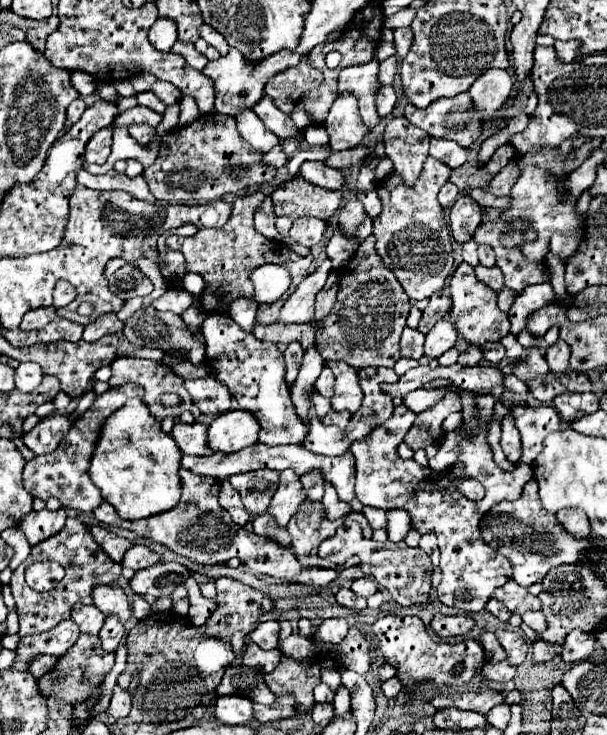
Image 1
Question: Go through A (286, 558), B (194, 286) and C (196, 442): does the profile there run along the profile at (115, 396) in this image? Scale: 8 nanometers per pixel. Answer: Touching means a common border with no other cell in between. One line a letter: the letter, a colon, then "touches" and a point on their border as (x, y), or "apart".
A: touches (98, 505)
B: apart
C: apart

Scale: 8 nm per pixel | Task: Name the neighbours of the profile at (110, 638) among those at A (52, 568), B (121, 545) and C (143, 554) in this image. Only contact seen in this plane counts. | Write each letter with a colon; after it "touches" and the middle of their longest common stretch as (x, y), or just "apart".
A: apart
B: apart
C: apart

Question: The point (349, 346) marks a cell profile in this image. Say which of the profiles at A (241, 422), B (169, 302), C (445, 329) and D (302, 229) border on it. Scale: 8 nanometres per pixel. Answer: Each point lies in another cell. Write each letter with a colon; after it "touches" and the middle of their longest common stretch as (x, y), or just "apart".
A: apart
B: apart
C: apart
D: apart

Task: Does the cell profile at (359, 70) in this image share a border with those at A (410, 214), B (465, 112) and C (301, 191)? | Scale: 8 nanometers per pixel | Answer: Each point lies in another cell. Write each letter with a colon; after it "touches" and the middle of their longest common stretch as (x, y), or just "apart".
A: apart
B: apart
C: apart

